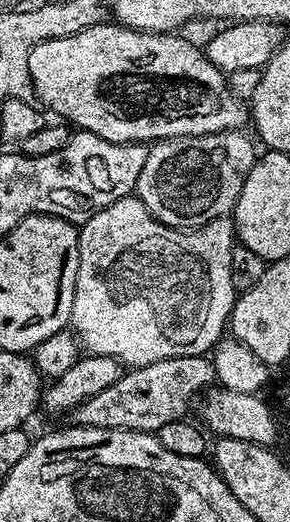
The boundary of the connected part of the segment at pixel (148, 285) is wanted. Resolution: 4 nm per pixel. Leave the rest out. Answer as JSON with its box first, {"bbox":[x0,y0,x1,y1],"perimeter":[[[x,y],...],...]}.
{"bbox":[69,194,235,369],"perimeter":[[[136,194],[117,199],[102,211],[96,211],[86,223],[80,224],[77,232],[79,241],[79,273],[75,277],[75,297],[71,305],[69,322],[71,330],[77,336],[77,342],[90,355],[102,355],[117,360],[118,364],[132,369],[151,365],[155,361],[187,357],[188,355],[205,355],[212,352],[218,339],[226,332],[229,314],[233,311],[235,288],[231,281],[231,253],[235,246],[235,232],[232,218],[213,219],[192,229],[178,229],[161,223],[143,205]]]}

